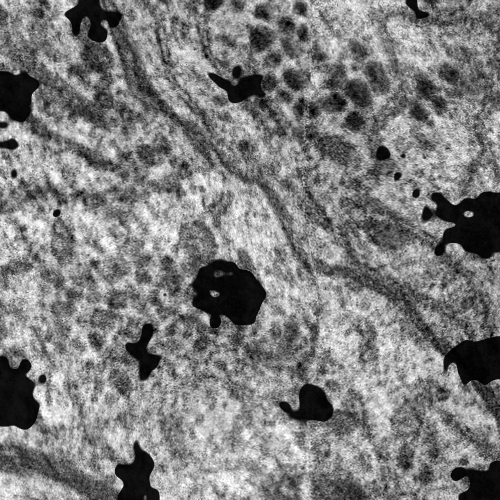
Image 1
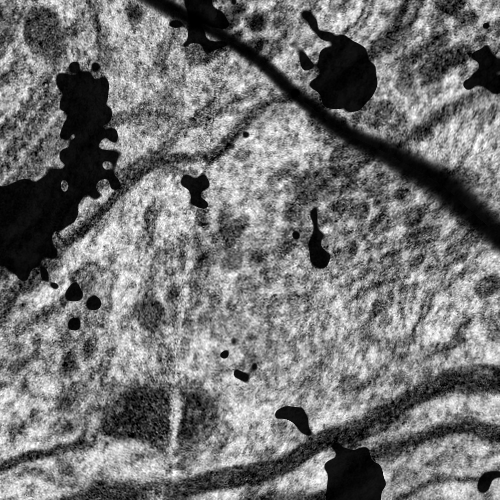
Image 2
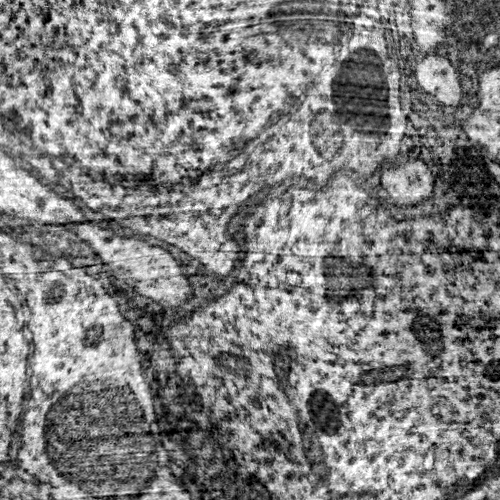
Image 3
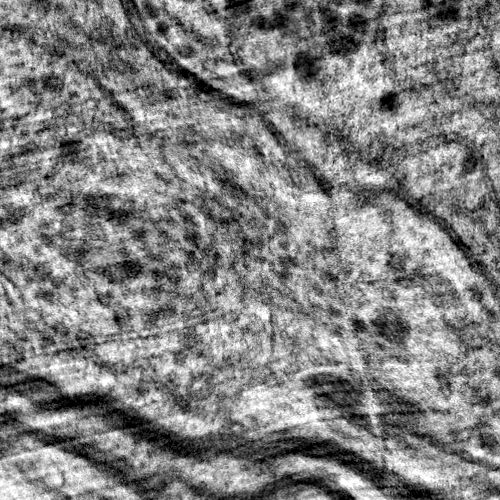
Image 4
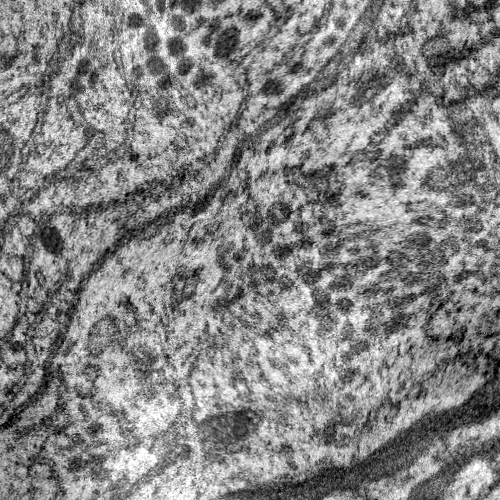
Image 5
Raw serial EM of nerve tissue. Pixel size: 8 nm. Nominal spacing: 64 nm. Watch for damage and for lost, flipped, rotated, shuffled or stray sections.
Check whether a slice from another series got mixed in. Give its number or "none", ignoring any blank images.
3

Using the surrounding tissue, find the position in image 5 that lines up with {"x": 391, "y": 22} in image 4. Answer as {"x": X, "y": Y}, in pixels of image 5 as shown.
{"x": 120, "y": 94}

